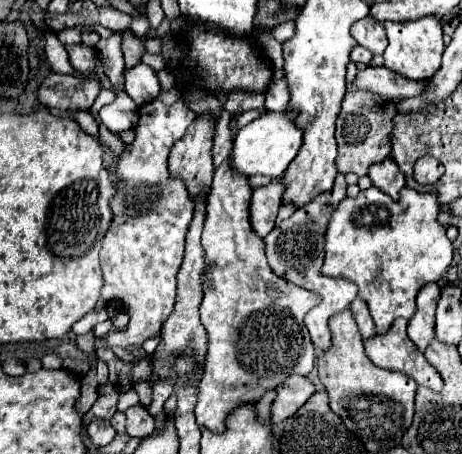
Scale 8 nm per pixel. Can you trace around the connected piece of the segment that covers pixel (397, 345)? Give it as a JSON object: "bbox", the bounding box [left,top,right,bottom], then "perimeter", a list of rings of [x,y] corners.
{"bbox":[364,318,442,390],"perimeter":[[[398,318],[386,334],[376,334],[370,340],[364,340],[366,356],[380,368],[398,370],[414,378],[418,384],[432,390],[442,390],[442,378],[436,368],[428,364],[424,354],[414,348],[414,342],[406,334],[408,320]]]}

